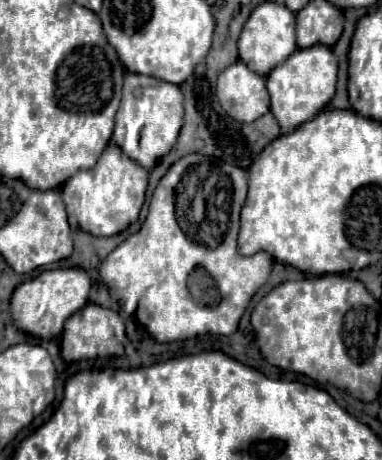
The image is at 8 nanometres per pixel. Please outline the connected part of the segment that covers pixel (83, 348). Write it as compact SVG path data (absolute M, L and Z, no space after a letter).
M87 303L65 323L61 337L61 357L69 363L81 359L95 359L95 357L121 357L124 355L125 339L124 321L118 313L97 303Z

